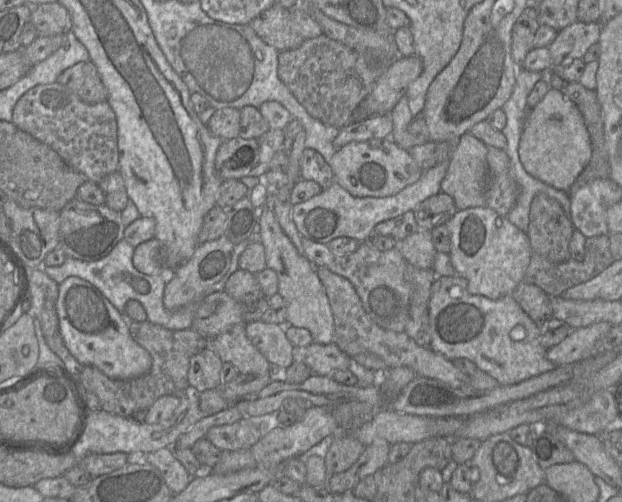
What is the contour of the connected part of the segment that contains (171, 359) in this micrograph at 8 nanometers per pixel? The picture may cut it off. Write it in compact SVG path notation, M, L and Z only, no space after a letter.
M148 320L129 321L129 331L132 338L149 352L152 358L150 370L138 378L117 380L109 378L95 366L84 366L76 379L83 391L88 410L128 417L135 411L148 409L162 396L184 397L190 387L188 370L191 357L210 347L210 340L192 329L168 330Z

